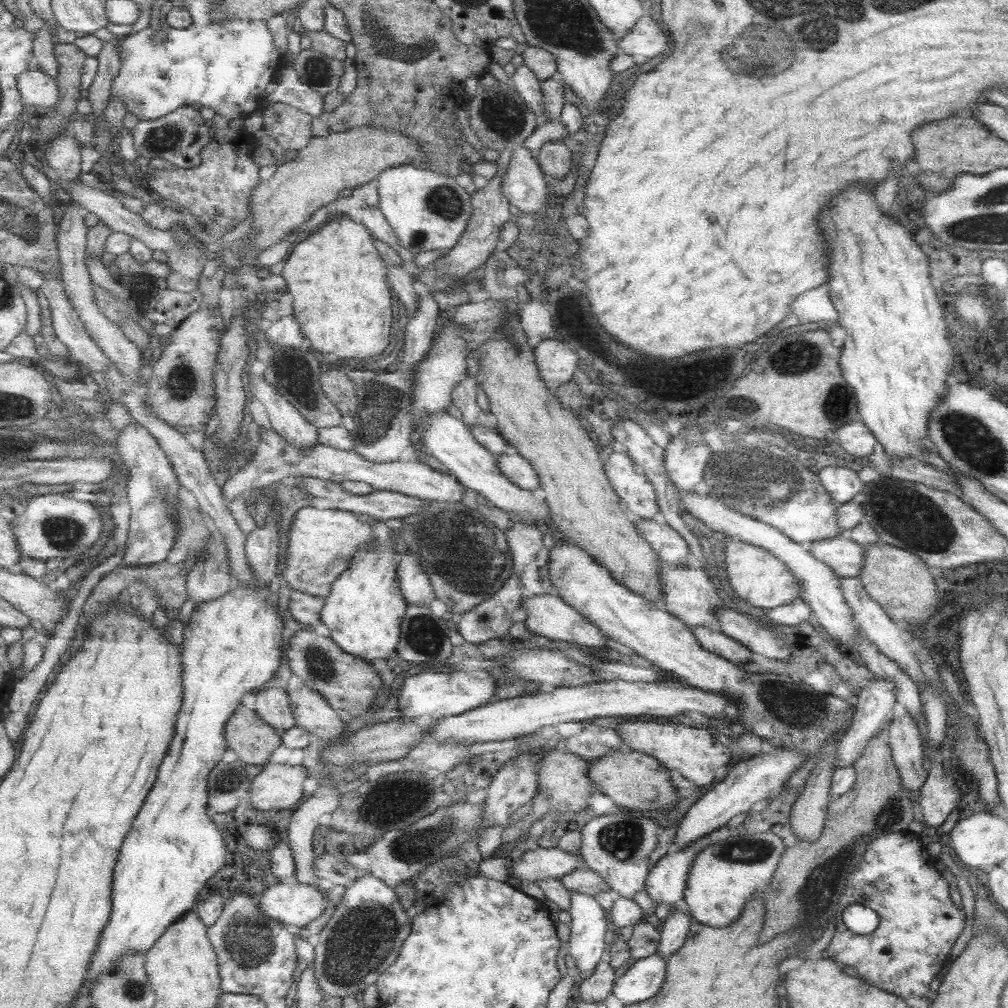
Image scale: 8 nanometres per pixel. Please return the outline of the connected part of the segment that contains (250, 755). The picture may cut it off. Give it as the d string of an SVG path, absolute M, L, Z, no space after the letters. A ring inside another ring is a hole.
M239 706L229 724L225 726L227 744L245 764L269 764L275 746L283 744L283 736L275 732L275 728L261 718L255 710L247 706Z

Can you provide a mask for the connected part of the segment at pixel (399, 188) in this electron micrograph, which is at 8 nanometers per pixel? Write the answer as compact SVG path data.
M397 166L385 170L379 178L379 190L381 190L381 200L379 200L379 210L387 216L389 224L393 226L395 234L399 236L399 244L409 248L415 256L421 252L451 252L461 238L465 236L469 228L469 220L473 218L473 196L467 194L451 176L437 176L431 172L431 168L423 166Z

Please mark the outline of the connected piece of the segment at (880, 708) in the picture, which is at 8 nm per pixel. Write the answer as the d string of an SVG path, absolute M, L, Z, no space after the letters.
M871 676L871 682L867 686L861 688L861 692L855 696L855 702L853 702L853 716L851 716L851 722L849 726L845 728L839 744L837 744L837 762L835 766L837 768L843 768L843 766L849 766L857 760L857 756L861 754L861 750L865 748L865 744L881 734L881 730L885 730L889 726L889 722L893 720L893 704L895 702L895 684L891 680L883 680L883 678L877 678L877 676Z

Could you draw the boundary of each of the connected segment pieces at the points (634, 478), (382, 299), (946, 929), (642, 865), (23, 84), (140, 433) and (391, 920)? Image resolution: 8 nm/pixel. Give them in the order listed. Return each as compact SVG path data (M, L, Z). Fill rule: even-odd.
M611 452L605 464L605 470L621 500L627 504L627 508L633 514L639 516L639 520L661 518L657 488L643 474L637 474L631 456Z
M339 214L329 220L317 234L299 242L289 254L283 278L289 284L287 300L293 302L293 316L301 322L305 336L311 340L313 350L319 352L327 362L339 358L367 360L381 354L391 342L391 322L393 322L393 292L389 280L391 268L385 264L375 246L375 236L363 224L353 222L347 214Z
M909 830L885 832L875 836L869 842L867 850L863 852L859 866L845 880L845 888L843 888L843 894L839 896L837 912L833 916L835 920L833 936L825 950L827 958L841 966L851 966L857 972L859 980L863 980L865 984L871 984L875 988L901 996L903 1000L931 996L929 984L931 980L943 974L943 968L947 968L951 946L955 944L955 940L961 936L961 930L965 928L965 912L951 904L947 882L935 870L933 860L935 860L935 852L923 846L921 838ZM851 904L861 904L875 912L875 916L879 918L879 924L871 934L859 936L841 924L841 914Z
M621 810L617 814L609 816L597 816L593 818L583 830L583 870L591 870L609 884L609 890L617 892L621 898L635 900L637 894L645 888L649 874L653 868L649 866L649 856L655 852L661 826L655 818L649 818L647 814Z
M41 70L23 72L19 80L19 88L25 106L37 108L39 112L53 112L55 106L59 104L57 80L53 80Z
M137 422L123 430L123 434L117 438L117 452L123 460L125 472L129 472L129 502L133 506L131 530L125 542L127 548L121 566L141 568L161 564L177 546L177 528L181 526L177 518L181 480L161 444Z
M363 874L349 886L331 916L325 930L319 934L321 942L315 956L315 976L327 998L359 996L371 984L397 964L405 938L413 930L413 912L405 910L391 886L371 874Z

